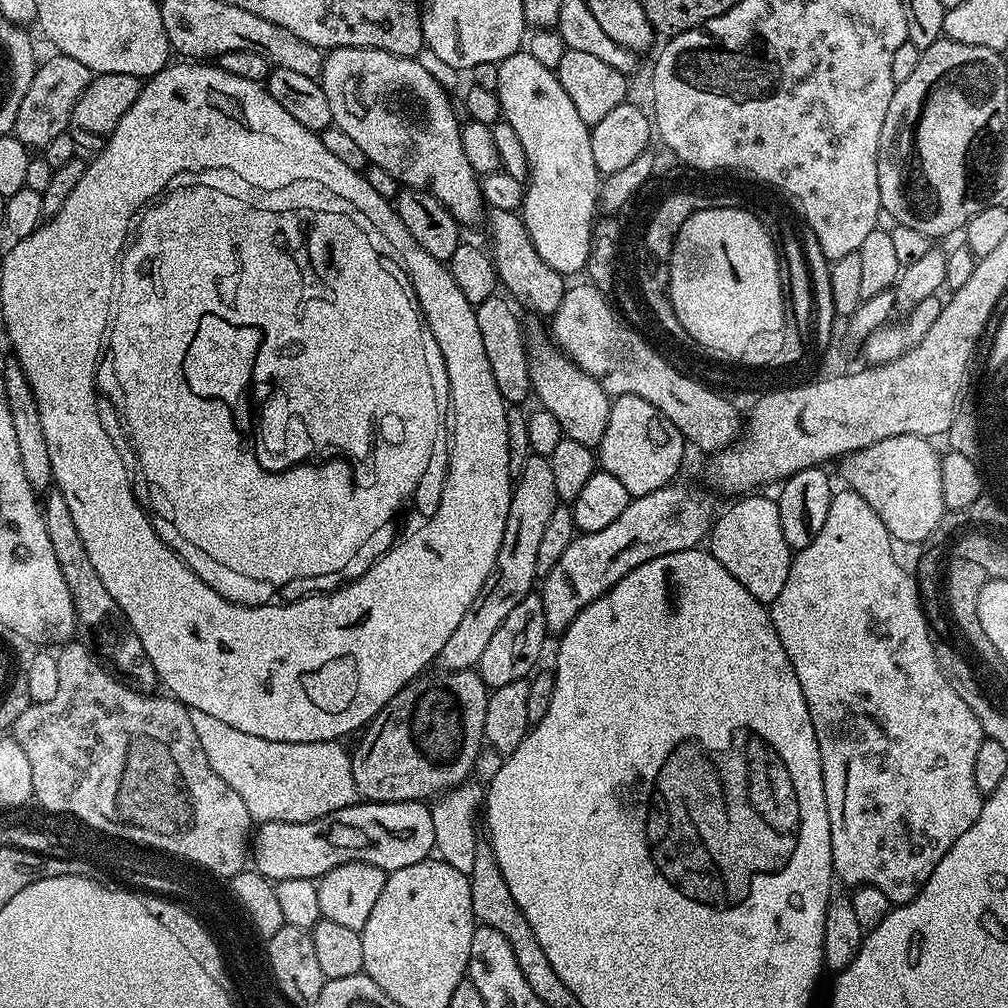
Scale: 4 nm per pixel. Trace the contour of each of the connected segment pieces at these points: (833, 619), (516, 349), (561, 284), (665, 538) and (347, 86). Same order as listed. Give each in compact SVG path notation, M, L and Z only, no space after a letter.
M851 490L837 491L830 502L830 514L826 514L826 522L822 530L818 530L818 538L810 542L810 546L799 549L793 555L790 574L786 578L786 586L782 586L782 594L770 605L772 625L794 666L794 674L798 674L798 686L802 686L802 698L806 698L806 706L810 710L810 722L814 722L814 734L818 738L818 750L824 775L824 793L826 794L826 810L830 818L830 842L832 843L832 870L837 881L851 886L869 884L882 894L886 894L889 905L908 904L924 889L924 883L930 878L934 866L942 862L942 858L978 822L985 797L981 796L978 786L974 786L974 758L978 755L978 746L985 735L980 728L980 720L962 702L958 690L950 686L940 669L940 660L936 656L936 644L930 635L930 625L924 616L924 607L920 604L920 591L916 588L916 577L896 561L892 553L894 541L886 530L882 518L874 514L870 502Z
M497 294L486 298L486 302L475 305L475 310L478 330L482 333L482 343L486 349L486 358L490 362L490 370L494 373L494 383L498 385L498 394L502 394L505 405L527 405L528 396L530 400L533 395L528 365L528 345L524 328L516 317L517 309L513 301Z
M491 209L487 213L487 220L488 240L492 243L490 255L496 264L496 279L502 285L503 291L521 309L529 308L532 312L541 312L544 318L551 318L564 297L565 277L561 276L558 270L546 266L542 258L538 258L538 250L534 250L534 242L530 242L524 217L519 211Z
M673 482L650 494L629 499L626 510L622 510L606 530L578 534L570 546L566 546L562 558L554 564L554 570L543 577L544 589L538 592L546 610L549 633L563 632L583 608L622 582L630 570L654 558L697 547L701 543L699 540L711 533L718 515L713 493L707 487L695 488L692 484L680 483Z
M334 48L325 55L324 71L320 73L318 79L326 94L326 102L330 102L333 125L346 130L347 136L362 149L362 154L366 154L369 164L377 164L382 170L386 170L386 174L390 174L394 179L400 181L404 188L423 188L425 192L430 192L434 198L438 198L438 202L442 202L442 206L446 206L446 210L450 210L456 223L461 226L472 224L480 215L480 219L485 215L486 203L481 195L481 177L466 160L466 153L462 148L462 138L460 137L462 124L460 120L456 121L456 112L452 109L451 102L448 101L449 93L434 80L429 71L425 71L425 67L419 65L416 58L395 56L381 48Z

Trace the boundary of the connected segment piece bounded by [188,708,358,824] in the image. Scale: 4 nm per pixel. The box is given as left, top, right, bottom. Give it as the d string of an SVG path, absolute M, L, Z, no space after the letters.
M189 708L190 723L194 726L194 734L198 734L198 742L202 742L202 750L206 750L206 758L210 761L210 766L218 778L222 778L246 802L246 810L252 815L253 821L260 824L270 822L310 822L314 818L322 818L334 810L342 810L346 806L357 803L358 793L354 786L354 774L352 773L352 758L349 749L343 748L340 740L327 740L326 742L270 742L266 738L258 738L258 734L245 734L242 730L234 730L234 726L229 726L227 722L222 722L214 718L211 714L206 714L202 710Z

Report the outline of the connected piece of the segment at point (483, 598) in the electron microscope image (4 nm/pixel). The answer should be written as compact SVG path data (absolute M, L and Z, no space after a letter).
M529 455L526 466L522 466L522 478L514 482L510 514L506 518L506 534L502 534L502 546L498 550L498 558L494 562L494 570L486 578L478 598L466 610L462 622L450 634L446 646L442 646L438 657L441 669L450 672L472 670L479 665L482 650L490 643L491 636L502 626L506 614L522 602L533 591L532 583L538 580L536 575L536 555L542 543L542 530L546 530L546 522L550 522L550 514L558 506L558 497L554 490L554 473L550 470L550 462L546 456Z

